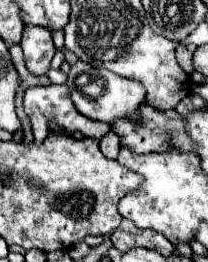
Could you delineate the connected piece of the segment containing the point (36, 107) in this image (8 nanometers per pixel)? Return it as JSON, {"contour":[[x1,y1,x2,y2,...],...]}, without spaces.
{"contour":[[50,84,50,86,34,86,34,88,28,88,24,92,24,112,30,118,36,144,40,144,48,134,52,134,50,122,56,122,60,126,60,130,66,132,68,136,72,136,74,132,82,132,88,138,100,140,106,132,110,132,110,124,106,124,106,122,94,122,94,120,78,114,78,110,74,110,74,104,70,100,70,90,68,90,66,84]]}

